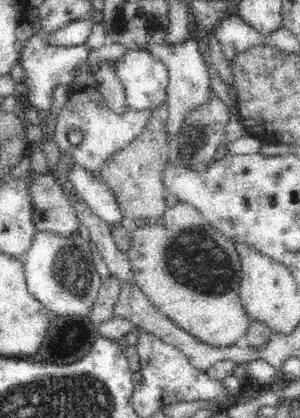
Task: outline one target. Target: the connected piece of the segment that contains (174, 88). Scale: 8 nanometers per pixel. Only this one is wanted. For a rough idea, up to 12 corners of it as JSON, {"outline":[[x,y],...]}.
{"outline":[[198,43],[148,44],[167,67],[165,132],[209,97],[213,70]]}

